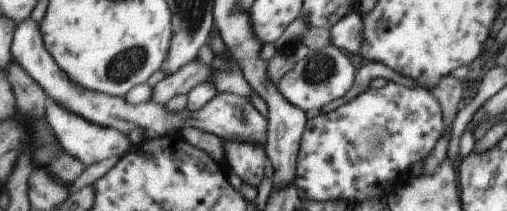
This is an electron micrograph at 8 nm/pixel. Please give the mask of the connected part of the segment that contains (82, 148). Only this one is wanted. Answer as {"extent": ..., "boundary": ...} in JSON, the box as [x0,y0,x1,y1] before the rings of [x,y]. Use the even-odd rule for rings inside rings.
{"extent":[46,103,134,167],"boundary":[[[52,103],[52,105],[48,107],[46,119],[48,119],[48,123],[50,123],[49,126],[54,129],[53,134],[62,149],[70,155],[81,159],[86,164],[86,167],[94,165],[99,161],[104,161],[104,159],[108,159],[108,157],[121,154],[119,157],[122,158],[126,153],[128,154],[134,149],[126,133],[122,133],[122,131],[118,131],[118,129],[92,123],[92,121],[88,121],[88,119],[84,119],[82,116],[70,113],[65,107],[56,105],[56,103]]]}

